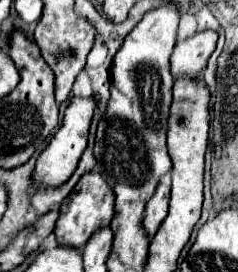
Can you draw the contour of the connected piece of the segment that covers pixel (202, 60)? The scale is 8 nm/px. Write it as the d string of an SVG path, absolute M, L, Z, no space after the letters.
M205 30L191 38L179 40L171 56L171 74L173 78L201 78L207 60L211 58L217 46L217 32Z

